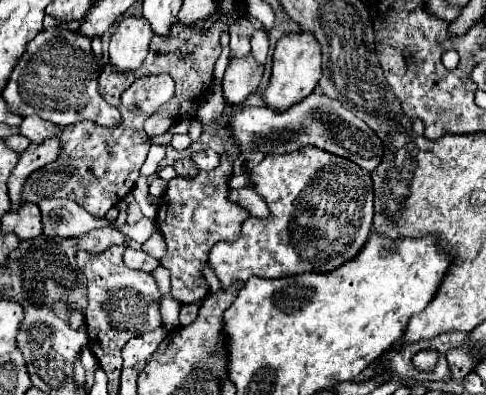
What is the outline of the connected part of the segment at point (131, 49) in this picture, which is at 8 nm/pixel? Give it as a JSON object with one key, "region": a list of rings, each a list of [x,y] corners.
{"region":[[[124,18],[110,38],[110,64],[118,72],[134,72],[146,60],[154,32],[146,18]]]}

